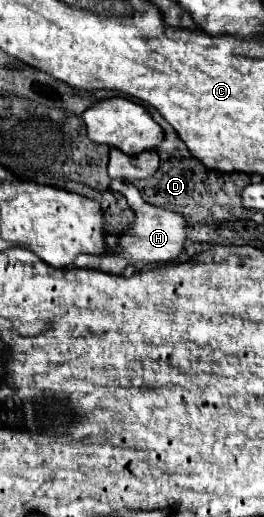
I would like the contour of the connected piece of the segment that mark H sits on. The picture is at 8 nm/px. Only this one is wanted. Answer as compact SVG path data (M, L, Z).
M113 180L111 190L121 192L127 198L127 202L131 202L131 208L135 212L135 222L133 222L133 226L123 230L123 234L117 240L115 250L109 250L103 256L83 256L85 268L95 268L95 270L111 272L111 274L123 274L125 268L131 266L131 264L137 264L137 262L145 262L145 264L147 262L167 262L167 260L173 260L181 254L185 234L187 234L183 216L179 216L175 212L169 212L169 210L163 210L163 208L155 208L155 206L143 202L139 190L131 182Z

